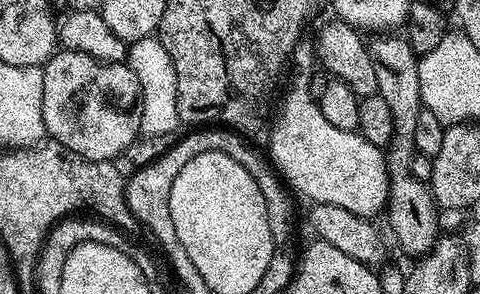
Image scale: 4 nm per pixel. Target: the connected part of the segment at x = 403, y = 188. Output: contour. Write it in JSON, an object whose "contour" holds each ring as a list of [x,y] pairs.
{"contour":[[[386,33],[372,43],[372,54],[376,63],[376,81],[378,82],[378,94],[384,97],[388,104],[388,109],[392,111],[392,121],[394,122],[394,137],[389,147],[385,148],[386,170],[390,173],[390,198],[388,200],[388,215],[390,211],[390,231],[394,234],[396,242],[402,246],[402,251],[406,255],[416,255],[423,257],[429,254],[440,236],[438,230],[439,208],[436,206],[434,196],[430,193],[430,188],[410,175],[412,157],[416,154],[414,149],[414,134],[416,133],[416,117],[424,110],[422,98],[420,97],[420,73],[418,72],[419,56],[413,51],[413,45],[409,38],[398,36],[398,33]]]}

